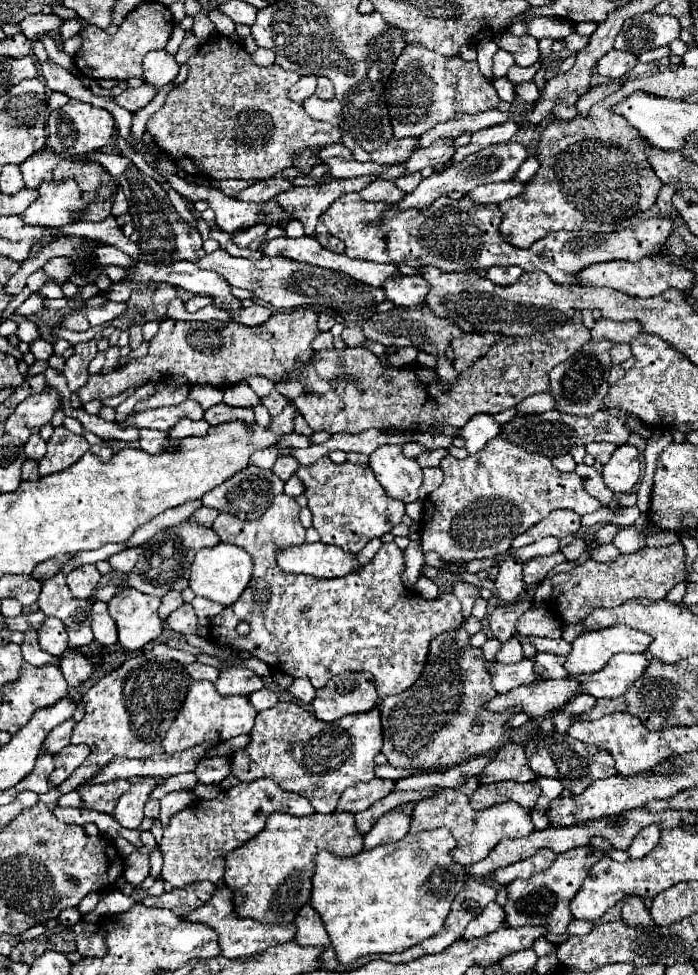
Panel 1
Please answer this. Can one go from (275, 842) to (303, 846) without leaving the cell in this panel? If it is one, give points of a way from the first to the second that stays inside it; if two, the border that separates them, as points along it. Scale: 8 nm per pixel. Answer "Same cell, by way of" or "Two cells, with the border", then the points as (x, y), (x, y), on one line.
Same cell, by way of (290, 837)

